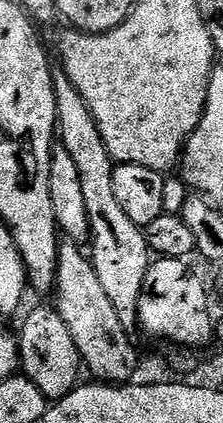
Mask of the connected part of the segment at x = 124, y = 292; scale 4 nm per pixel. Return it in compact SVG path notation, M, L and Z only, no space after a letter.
M53 72L53 91L59 116L57 137L65 151L69 151L69 156L73 158L77 171L81 174L85 207L89 210L89 256L97 271L97 279L101 279L101 288L113 302L117 319L121 319L121 323L131 331L136 328L139 319L141 287L145 283L145 275L153 260L153 254L147 245L147 235L117 204L117 199L113 195L115 165L105 147L105 139L101 139L101 131L97 131L97 119L93 119L85 99L81 99L81 93L77 91L77 87L73 87L67 73Z

